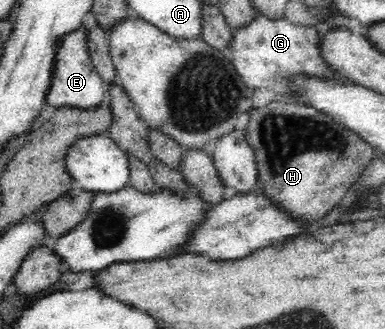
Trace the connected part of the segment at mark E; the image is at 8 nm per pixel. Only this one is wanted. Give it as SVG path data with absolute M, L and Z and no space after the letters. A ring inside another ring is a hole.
M82 25L78 30L69 32L68 35L62 37L60 48L58 48L56 54L56 64L54 64L53 68L52 86L50 86L48 95L46 95L46 100L52 109L76 107L79 110L92 110L100 106L102 100L104 100L104 88L106 88L107 83L103 82L101 76L97 73L97 69L91 63L90 53L86 44L86 32L86 27Z

